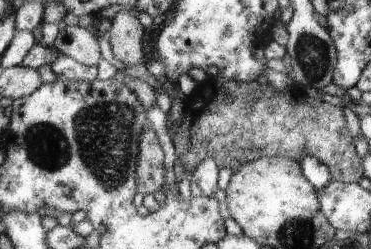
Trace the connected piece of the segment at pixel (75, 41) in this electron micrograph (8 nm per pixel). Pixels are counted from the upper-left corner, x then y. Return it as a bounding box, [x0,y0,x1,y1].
[53,26,101,66]

